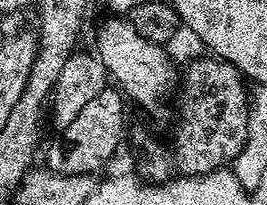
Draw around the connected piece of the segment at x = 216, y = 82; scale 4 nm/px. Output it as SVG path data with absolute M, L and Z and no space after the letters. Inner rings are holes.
M216 56L197 58L183 74L181 114L185 123L177 134L177 147L172 150L145 130L133 134L137 154L141 159L137 166L140 177L150 183L168 182L178 176L199 177L221 167L228 167L243 152L248 142L251 94L245 91L247 79L230 62L222 62Z

